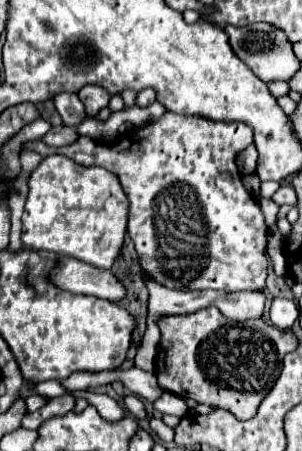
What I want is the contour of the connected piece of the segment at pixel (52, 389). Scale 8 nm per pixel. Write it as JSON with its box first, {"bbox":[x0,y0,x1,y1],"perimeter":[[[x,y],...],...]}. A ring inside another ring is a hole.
{"bbox":[33,380,67,398],"perimeter":[[[47,380],[47,382],[39,382],[39,384],[35,384],[35,386],[33,386],[33,392],[35,392],[35,394],[41,394],[41,396],[57,398],[57,396],[65,394],[67,390],[63,390],[63,386],[59,386],[59,382],[51,382],[51,380]]]}

